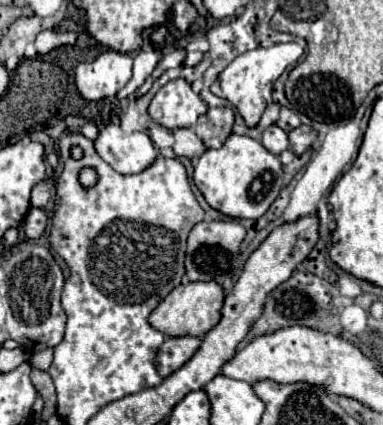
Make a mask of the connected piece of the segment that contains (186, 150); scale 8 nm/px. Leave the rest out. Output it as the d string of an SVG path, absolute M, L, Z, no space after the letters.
M192 128L174 130L174 138L176 138L176 142L174 142L174 154L176 156L186 156L186 158L194 160L194 158L202 156L206 150L204 142L194 134Z

